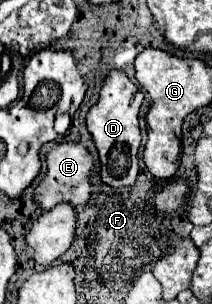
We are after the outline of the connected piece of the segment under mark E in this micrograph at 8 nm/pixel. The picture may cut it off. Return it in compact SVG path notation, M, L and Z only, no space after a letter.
M64 141L64 143L58 143L54 149L48 151L46 165L48 165L46 177L40 181L40 185L34 191L34 201L44 211L56 207L60 201L66 201L66 203L70 203L74 207L88 203L90 193L92 193L90 173L94 169L94 163L92 163L90 151L80 141Z

